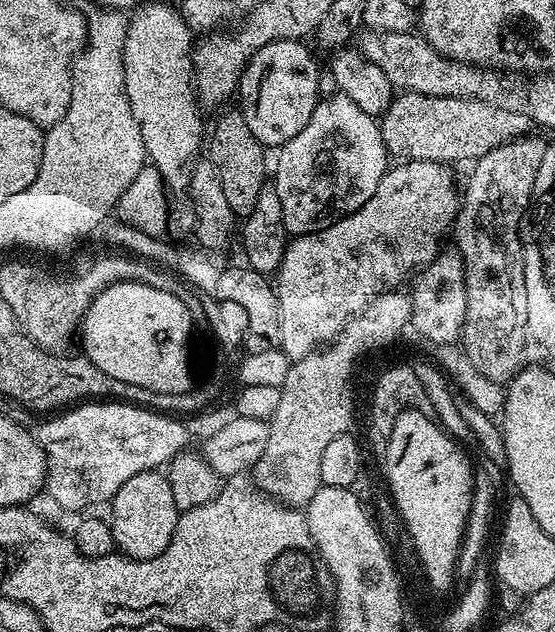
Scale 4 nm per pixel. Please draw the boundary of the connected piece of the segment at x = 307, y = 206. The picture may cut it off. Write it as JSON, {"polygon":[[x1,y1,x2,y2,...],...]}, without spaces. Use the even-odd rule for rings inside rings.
{"polygon":[[332,93,332,98,324,97,316,102,315,111,309,116,305,128,293,136,278,151,279,159,274,159,275,183,273,189,281,200,283,225,291,236,313,234,316,230,324,230,326,226,339,221,359,210,377,192,377,184,381,184,384,174,389,169,387,146,383,143,383,131,376,119,369,117,353,100,343,94]]}

